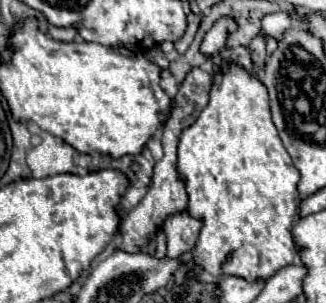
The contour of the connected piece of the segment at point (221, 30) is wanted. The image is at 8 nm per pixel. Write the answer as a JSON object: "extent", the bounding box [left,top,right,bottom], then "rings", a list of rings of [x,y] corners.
{"extent":[200,18,236,54],"rings":[[[230,18],[218,20],[218,22],[212,26],[212,30],[206,34],[206,38],[204,38],[200,50],[206,52],[206,54],[222,54],[226,34],[232,32],[234,28],[236,28],[236,26],[234,26],[234,22],[232,22]]]}

